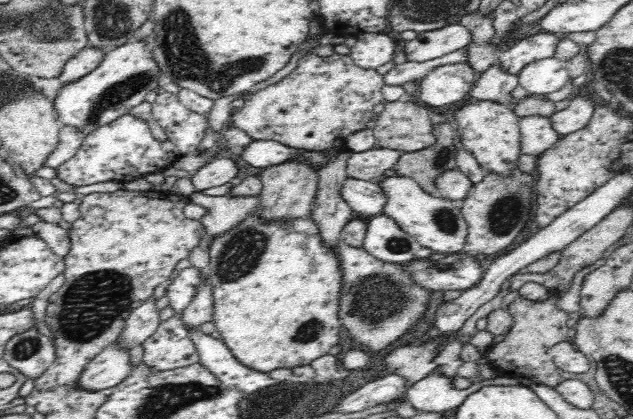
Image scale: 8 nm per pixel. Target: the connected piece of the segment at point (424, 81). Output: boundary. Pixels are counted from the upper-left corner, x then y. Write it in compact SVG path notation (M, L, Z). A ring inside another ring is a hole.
M466 62L434 67L418 80L419 100L442 110L449 105L455 107L468 99L477 78L478 74Z

